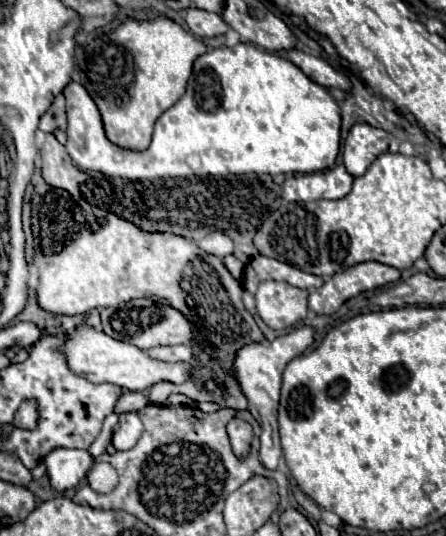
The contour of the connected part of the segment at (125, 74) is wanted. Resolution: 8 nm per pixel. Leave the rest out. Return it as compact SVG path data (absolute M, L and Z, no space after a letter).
M165 17L149 23L125 21L113 33L103 33L83 47L79 53L83 61L77 71L101 111L107 139L123 149L145 151L155 121L185 95L193 63L203 53L205 45L201 41L195 41L181 25Z

